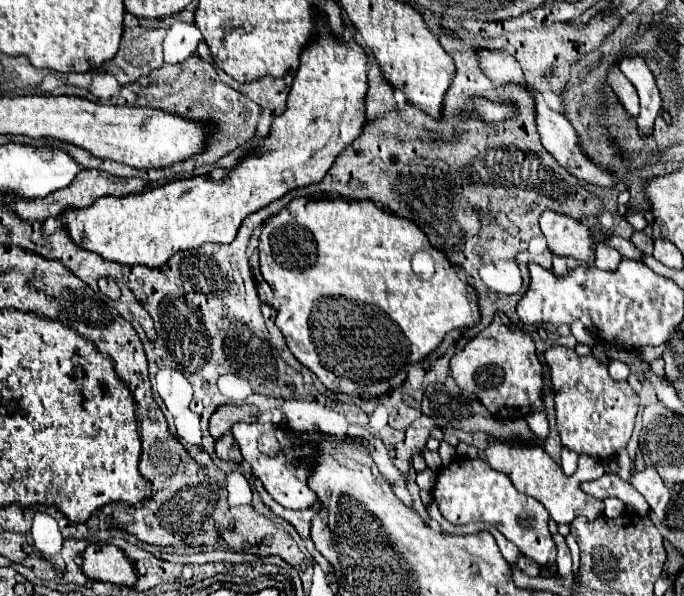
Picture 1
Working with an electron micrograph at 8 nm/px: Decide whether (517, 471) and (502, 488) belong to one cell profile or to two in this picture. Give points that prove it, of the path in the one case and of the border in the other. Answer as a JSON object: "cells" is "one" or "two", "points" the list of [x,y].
{"cells":"two","points":[[482,457],[492,469],[508,475],[520,493],[525,493],[537,499],[546,508],[551,518]]}

